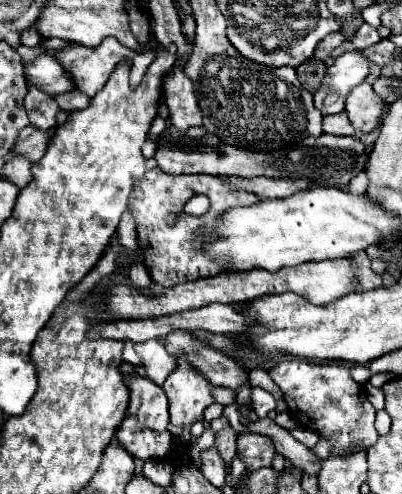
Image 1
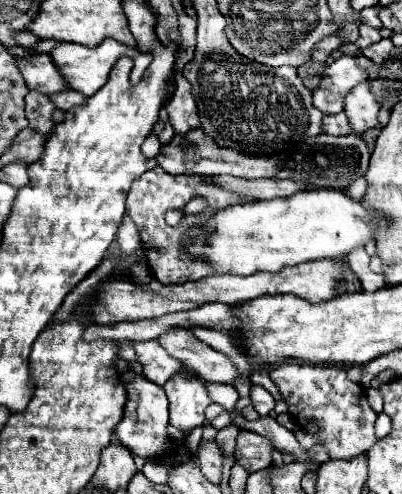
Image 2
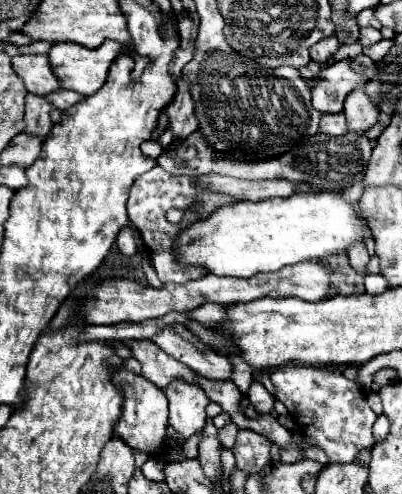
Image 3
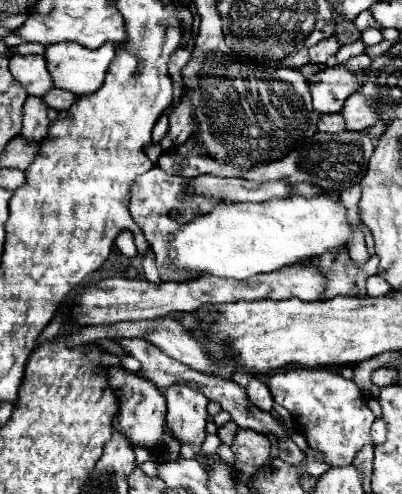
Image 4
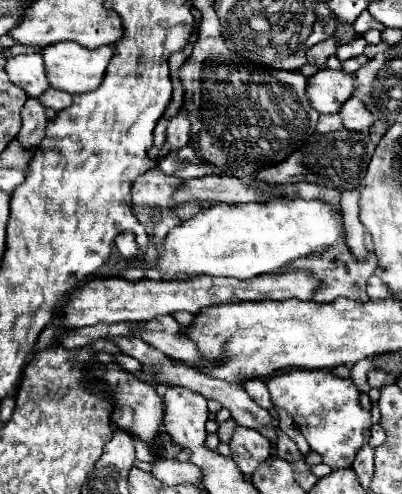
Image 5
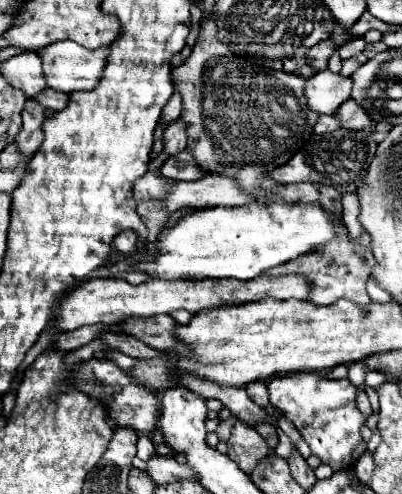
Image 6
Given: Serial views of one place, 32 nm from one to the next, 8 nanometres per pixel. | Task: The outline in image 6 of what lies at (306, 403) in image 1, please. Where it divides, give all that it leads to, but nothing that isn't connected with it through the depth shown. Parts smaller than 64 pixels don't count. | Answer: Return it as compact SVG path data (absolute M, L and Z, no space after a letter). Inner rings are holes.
M298 372L272 378L268 382L270 404L280 408L292 426L300 432L302 440L310 446L312 454L328 464L332 470L346 470L352 450L362 440L362 426L366 418L356 408L356 388L348 378L328 380L320 372Z

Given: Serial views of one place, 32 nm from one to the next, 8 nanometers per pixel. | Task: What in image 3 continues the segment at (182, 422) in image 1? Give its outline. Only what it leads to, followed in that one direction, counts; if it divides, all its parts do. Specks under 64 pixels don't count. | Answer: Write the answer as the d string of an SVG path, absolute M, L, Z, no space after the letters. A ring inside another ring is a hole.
M174 380L166 388L168 398L168 426L178 432L180 440L188 440L194 434L202 434L206 424L206 406L208 396L196 388L196 384L188 384L184 380Z

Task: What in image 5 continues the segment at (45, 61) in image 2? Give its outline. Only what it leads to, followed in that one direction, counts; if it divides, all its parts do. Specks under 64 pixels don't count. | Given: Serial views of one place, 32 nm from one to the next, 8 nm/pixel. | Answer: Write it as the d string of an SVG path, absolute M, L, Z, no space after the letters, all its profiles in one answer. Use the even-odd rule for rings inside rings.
M20 54L6 62L4 66L10 82L20 86L28 96L40 96L40 92L48 90L48 78L44 72L44 62L40 54Z

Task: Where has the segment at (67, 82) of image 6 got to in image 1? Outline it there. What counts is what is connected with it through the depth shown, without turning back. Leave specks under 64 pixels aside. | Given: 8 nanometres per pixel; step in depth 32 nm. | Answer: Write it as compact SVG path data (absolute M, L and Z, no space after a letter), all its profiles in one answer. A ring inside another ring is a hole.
M106 38L102 40L100 46L96 48L86 48L86 46L80 46L80 44L68 44L64 48L60 48L56 52L56 60L62 64L62 68L70 74L70 78L74 80L76 88L88 96L94 96L96 92L100 92L108 80L108 76L112 74L112 70L116 68L118 62L122 60L130 60L132 62L132 72L130 72L130 80L132 80L132 86L136 88L140 84L140 80L144 78L150 62L154 60L154 52L152 50L146 50L146 52L138 52L138 50L130 50L126 48L124 44L112 40L112 38Z

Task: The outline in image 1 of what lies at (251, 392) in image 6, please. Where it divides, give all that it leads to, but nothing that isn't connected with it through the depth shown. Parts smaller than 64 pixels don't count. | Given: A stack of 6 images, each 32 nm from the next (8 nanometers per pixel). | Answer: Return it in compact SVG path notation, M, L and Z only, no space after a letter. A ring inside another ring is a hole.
M252 388L252 404L254 404L254 410L260 418L268 416L274 408L276 408L276 400L272 394L268 394L266 390L262 388Z

